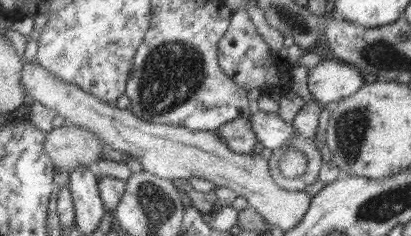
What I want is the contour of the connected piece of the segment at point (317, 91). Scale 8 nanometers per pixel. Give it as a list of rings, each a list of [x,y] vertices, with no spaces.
[[[322,60],[309,70],[307,88],[319,103],[339,102],[365,86],[364,76],[352,66]]]

